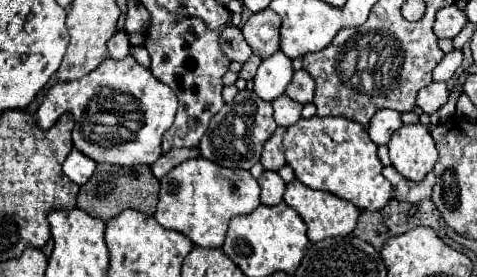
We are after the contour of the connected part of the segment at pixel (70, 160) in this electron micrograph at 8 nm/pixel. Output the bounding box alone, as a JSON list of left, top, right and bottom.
[63,149,97,185]

